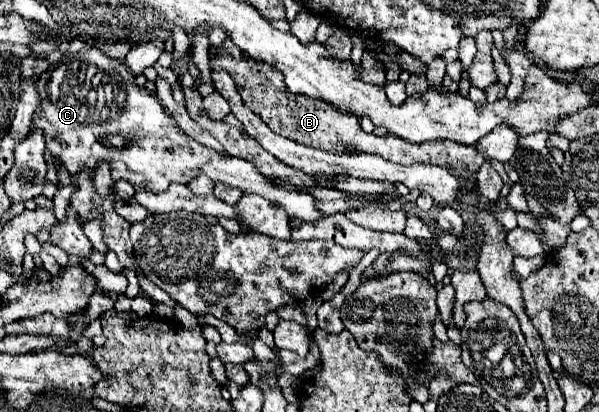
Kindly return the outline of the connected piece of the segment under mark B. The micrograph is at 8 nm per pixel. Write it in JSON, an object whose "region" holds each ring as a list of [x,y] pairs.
{"region":[[[224,39],[224,43],[220,47],[216,47],[216,51],[210,49],[208,59],[210,59],[212,71],[228,71],[230,73],[240,97],[244,99],[244,103],[248,105],[250,111],[254,111],[274,133],[288,137],[296,143],[304,143],[304,145],[310,145],[316,149],[328,149],[328,151],[336,151],[336,153],[344,153],[346,149],[358,149],[362,153],[374,153],[374,155],[380,155],[380,157],[400,163],[400,165],[412,165],[418,161],[426,161],[426,163],[436,163],[442,167],[456,167],[456,163],[464,163],[464,167],[468,167],[472,171],[472,181],[476,179],[476,171],[484,163],[484,155],[476,149],[476,145],[462,145],[456,141],[452,141],[452,143],[450,141],[428,141],[428,143],[424,143],[424,147],[418,147],[418,145],[408,143],[408,141],[394,137],[394,135],[386,135],[386,137],[376,137],[374,133],[368,135],[362,131],[358,117],[348,115],[348,113],[340,113],[340,111],[336,111],[336,107],[332,107],[330,103],[324,103],[320,99],[308,99],[308,95],[290,93],[286,89],[284,75],[276,67],[272,67],[264,61],[256,61],[256,59],[246,57],[232,43],[232,39]]]}

